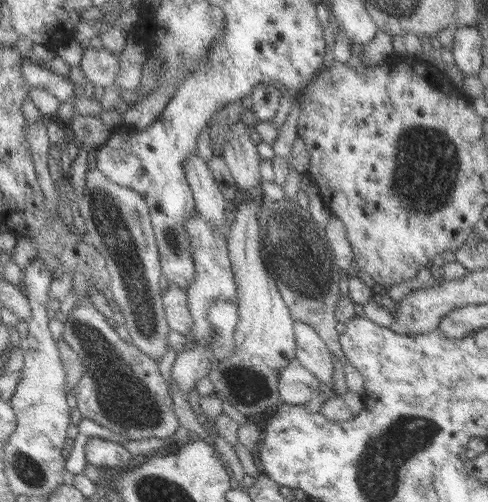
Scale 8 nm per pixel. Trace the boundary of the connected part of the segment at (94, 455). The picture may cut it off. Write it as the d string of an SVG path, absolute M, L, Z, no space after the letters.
M91 437L84 446L84 457L87 464L96 467L99 471L103 467L120 467L125 469L126 465L133 460L123 448L123 443L113 443L99 439L99 437Z

